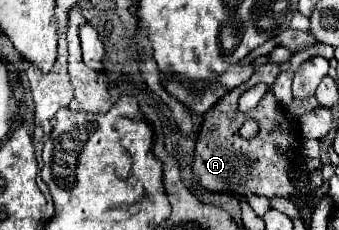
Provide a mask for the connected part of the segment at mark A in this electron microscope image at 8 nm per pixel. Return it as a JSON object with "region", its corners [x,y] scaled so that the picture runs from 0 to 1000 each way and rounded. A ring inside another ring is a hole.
{"region":[[[805,270],[758,287],[752,322],[717,374],[705,374],[705,391],[681,391],[681,409],[670,409],[599,504],[599,539],[575,617],[569,757],[605,826],[664,835],[717,870],[735,870],[740,852],[888,861],[900,843],[900,826],[858,783],[858,739],[870,739],[876,722],[876,678],[888,643],[888,557],[876,522],[853,522],[841,470],[811,435],[811,409],[799,391],[823,313],[823,287]],[[758,357],[788,365],[794,391],[770,426],[758,470],[711,496],[699,478],[705,417],[723,391],[746,383]],[[729,513],[752,513],[770,539],[770,574],[746,609],[723,609],[705,591],[705,557]]]}

